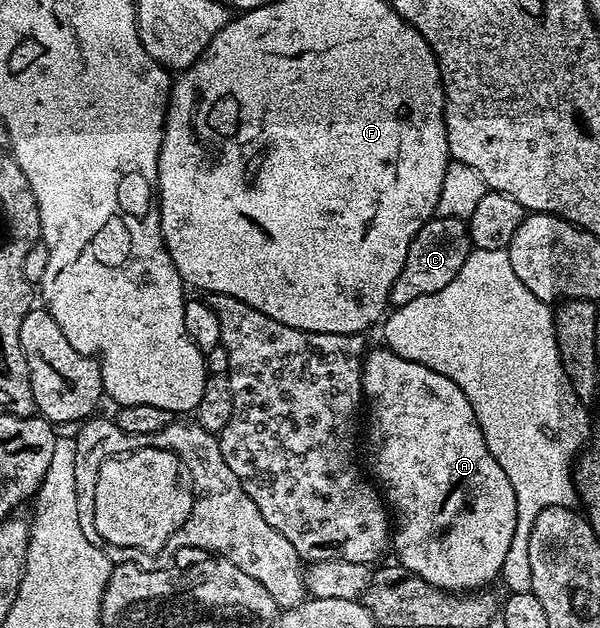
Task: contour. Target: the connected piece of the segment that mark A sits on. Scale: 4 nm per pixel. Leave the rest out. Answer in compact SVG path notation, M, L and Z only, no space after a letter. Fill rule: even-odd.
M379 345L367 352L364 356L364 386L363 402L366 404L366 427L368 423L368 459L372 462L372 471L376 474L375 482L379 490L386 493L386 503L394 512L394 534L390 543L396 547L396 555L399 566L412 571L422 581L430 581L430 585L441 587L449 593L475 593L489 586L491 579L495 580L502 569L502 561L506 561L506 553L510 550L510 541L514 537L516 528L516 502L514 501L514 489L502 473L502 465L490 457L486 449L486 437L482 437L482 429L474 417L474 409L470 409L470 401L466 401L466 393L458 389L450 377L442 373L434 373L434 369L426 369L426 365L418 365L414 361L406 361L406 357L398 357L386 345Z

